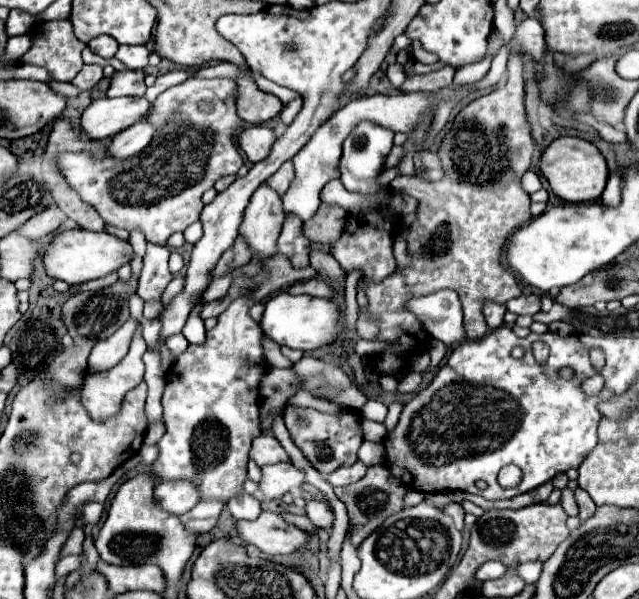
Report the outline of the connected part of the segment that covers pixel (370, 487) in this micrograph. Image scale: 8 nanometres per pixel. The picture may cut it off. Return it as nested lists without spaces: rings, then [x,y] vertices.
[[[372,465],[368,467],[366,475],[352,483],[346,485],[342,489],[334,489],[336,497],[346,505],[348,509],[348,517],[350,517],[350,541],[354,547],[360,547],[360,543],[382,525],[382,521],[390,515],[390,513],[398,513],[404,507],[404,493],[406,487],[402,485],[402,481],[398,481],[392,473],[388,473],[388,469],[384,465]]]

